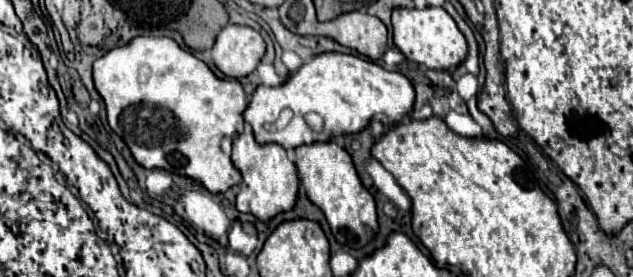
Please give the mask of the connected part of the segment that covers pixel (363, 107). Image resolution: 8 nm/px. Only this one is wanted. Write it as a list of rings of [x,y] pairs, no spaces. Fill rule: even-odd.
[[[325,52],[303,64],[301,72],[297,72],[297,76],[289,80],[289,84],[281,84],[281,88],[259,86],[249,102],[249,108],[245,110],[245,120],[253,126],[255,140],[259,144],[273,142],[283,146],[285,150],[295,150],[303,144],[331,142],[345,134],[357,134],[373,122],[375,114],[385,114],[387,124],[395,126],[413,112],[413,104],[415,88],[407,76],[389,72],[375,62],[367,62],[351,54]],[[283,108],[289,108],[293,112],[293,118],[283,130],[273,130],[271,126],[275,124]],[[309,112],[317,112],[319,116],[323,116],[325,130],[321,134],[313,132],[305,124],[305,114]]]

